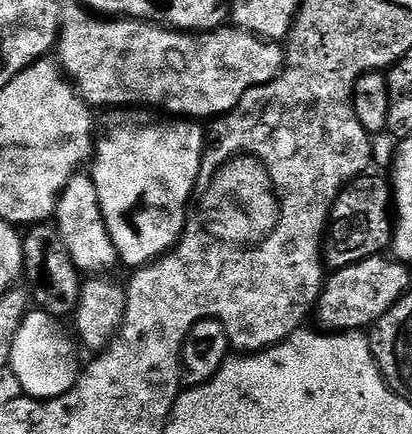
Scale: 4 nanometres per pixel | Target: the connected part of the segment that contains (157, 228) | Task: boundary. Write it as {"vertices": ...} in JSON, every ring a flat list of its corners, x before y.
{"vertices":[[190,119,162,120,166,121,158,121,155,125,141,125,138,121,122,121,119,125,110,125,99,141,97,138,92,149,92,180,98,196,98,207,114,250,118,253,118,260,123,266,149,265,163,253,171,252,178,244,182,237,184,210,188,205,188,190,192,178,202,166,204,129,198,126,201,124]]}

